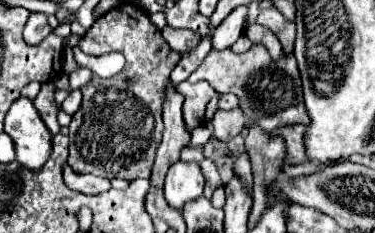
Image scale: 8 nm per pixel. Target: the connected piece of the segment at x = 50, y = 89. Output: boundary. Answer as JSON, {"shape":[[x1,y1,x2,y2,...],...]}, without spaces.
{"shape":[[49,81,49,83,43,83,41,85,41,91,37,95,37,99,33,101,41,119,45,121,47,129,57,135,59,133,59,123,57,123,57,113,59,113,59,105,55,103,55,85]]}

